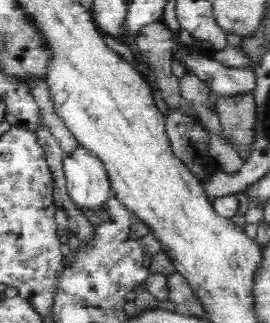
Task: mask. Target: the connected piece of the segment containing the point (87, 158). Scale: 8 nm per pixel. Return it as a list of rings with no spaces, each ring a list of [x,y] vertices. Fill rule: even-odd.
[[[76,141],[74,149],[64,151],[63,172],[68,194],[76,206],[89,207],[90,209],[100,208],[111,195],[111,181],[107,169],[102,160],[91,152],[85,145]]]

